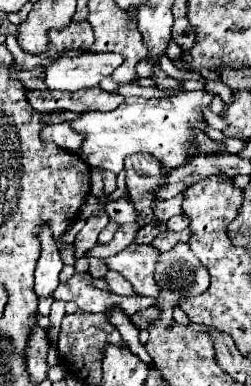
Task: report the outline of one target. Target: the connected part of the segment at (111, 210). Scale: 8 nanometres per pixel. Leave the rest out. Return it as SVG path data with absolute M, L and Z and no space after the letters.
M120 201L120 209L118 209L117 206L119 205L115 202L108 203L105 206L105 211L109 215L111 221L116 222L119 225L136 222L136 211L131 202Z

